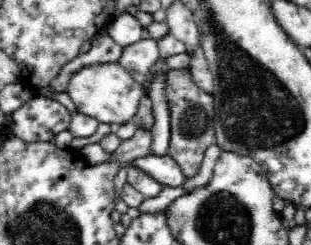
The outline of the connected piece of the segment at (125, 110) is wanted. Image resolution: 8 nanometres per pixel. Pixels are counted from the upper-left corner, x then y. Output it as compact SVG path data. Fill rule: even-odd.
M119 63L93 64L81 68L77 74L69 78L65 91L75 103L77 112L95 118L103 124L109 124L114 129L133 121L139 102L144 95L142 83L138 83L127 69Z

